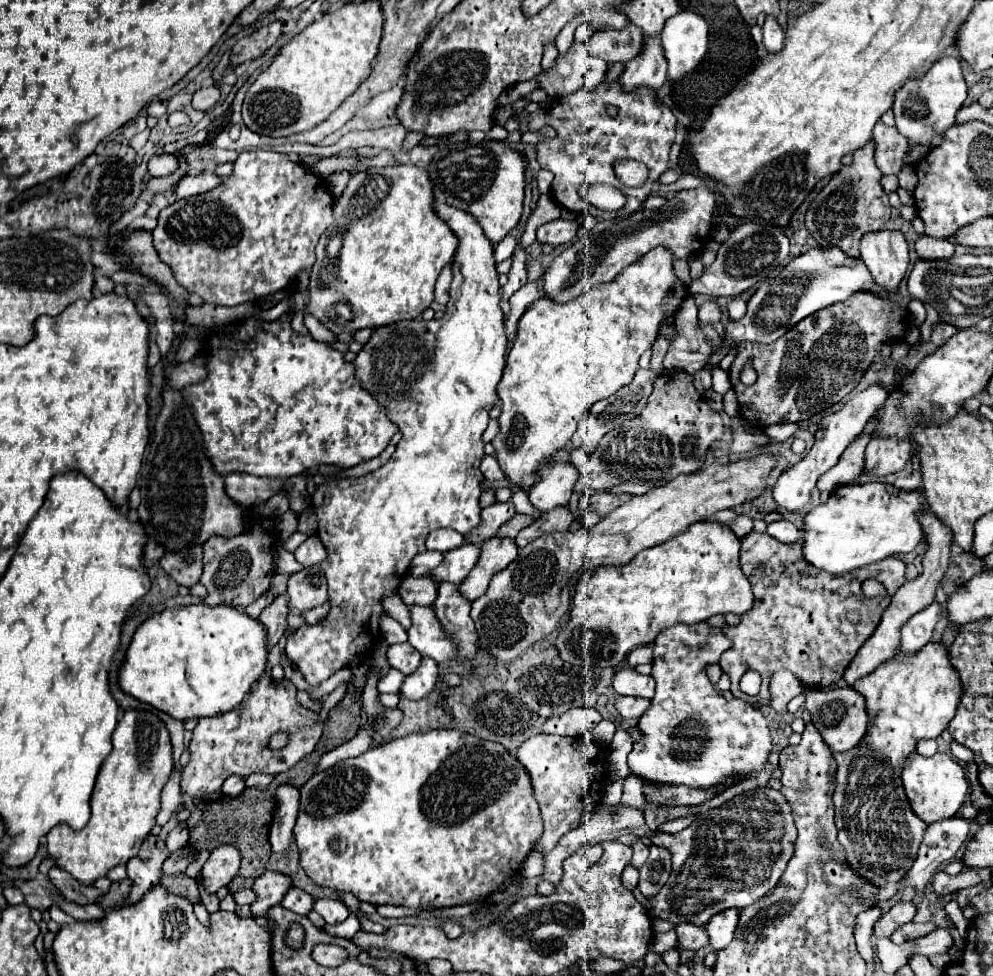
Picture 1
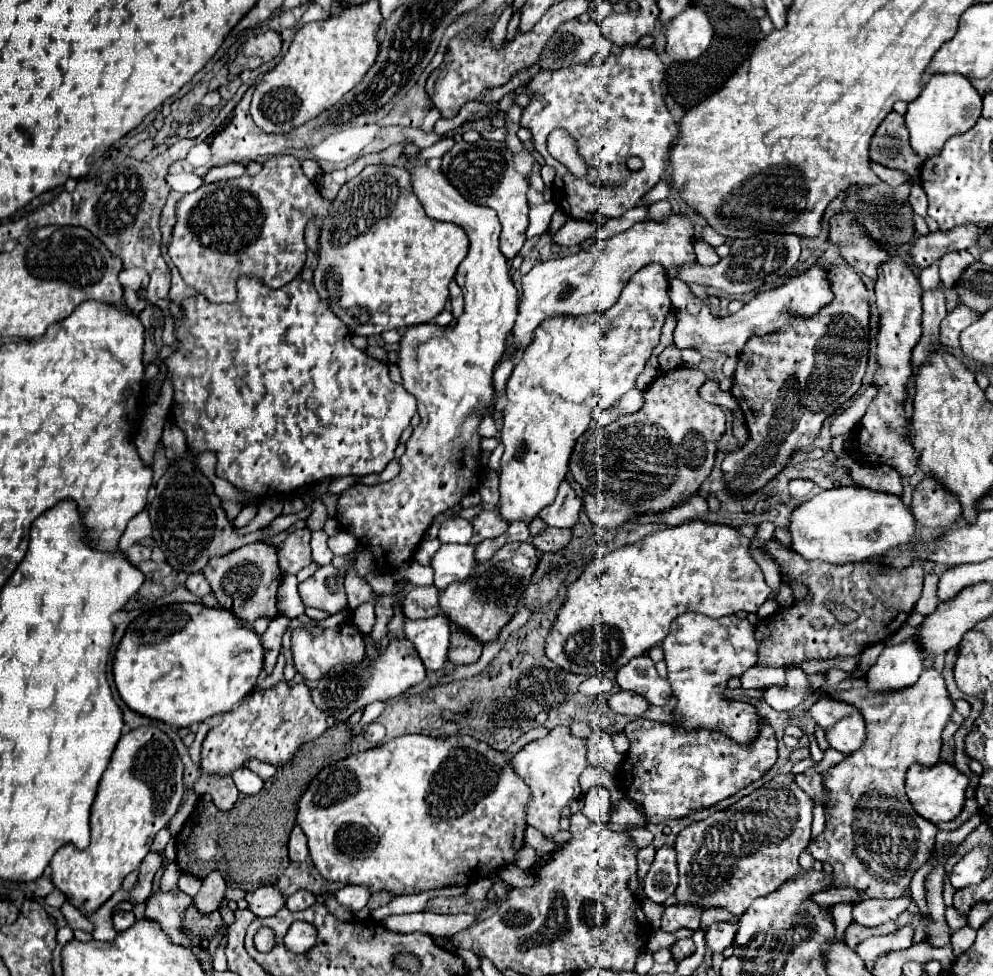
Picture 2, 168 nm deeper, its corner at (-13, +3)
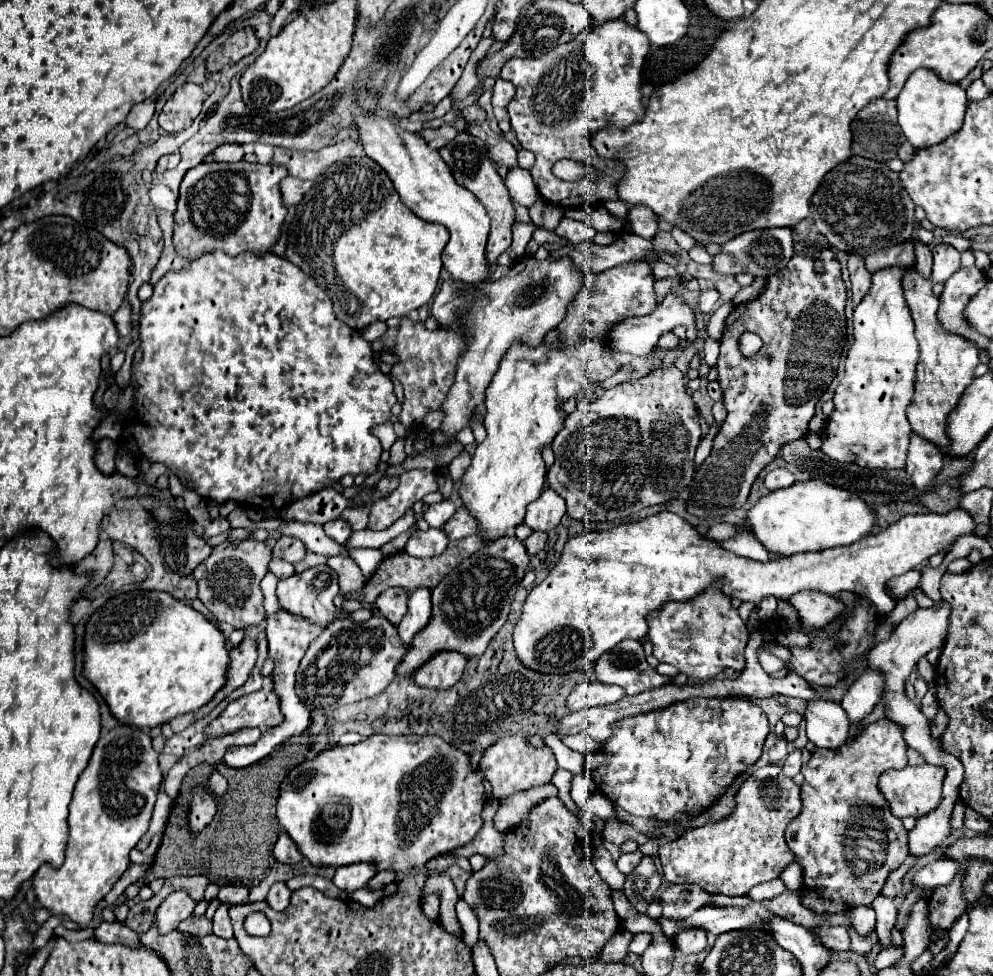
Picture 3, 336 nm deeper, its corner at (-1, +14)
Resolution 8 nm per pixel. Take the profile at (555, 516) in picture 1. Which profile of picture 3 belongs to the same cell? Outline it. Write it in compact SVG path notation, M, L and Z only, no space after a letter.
M534 530L528 538L526 538L526 548L528 548L528 552L534 556L534 554L538 554L542 548L544 548L544 544L546 544L546 540L548 540L548 532L540 532L540 530Z

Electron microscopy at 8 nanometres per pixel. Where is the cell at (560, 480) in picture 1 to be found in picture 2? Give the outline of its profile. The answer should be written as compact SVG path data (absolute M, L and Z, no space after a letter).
M562 481L560 489L558 489L558 497L556 501L540 511L540 519L548 525L548 527L556 527L556 529L570 529L578 523L578 513L582 509L582 501L576 497L574 489L570 487L568 481Z

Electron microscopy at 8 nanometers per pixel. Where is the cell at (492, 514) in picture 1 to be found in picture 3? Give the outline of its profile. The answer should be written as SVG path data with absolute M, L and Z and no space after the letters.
M460 506L460 508L456 510L456 514L452 516L452 520L448 520L448 524L444 524L442 530L446 532L446 536L448 536L450 540L460 540L460 538L478 534L478 522L476 522L476 518L468 512L466 506Z

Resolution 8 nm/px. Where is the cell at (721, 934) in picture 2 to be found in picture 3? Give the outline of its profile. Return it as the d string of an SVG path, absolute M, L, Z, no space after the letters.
M686 928L678 932L674 942L684 954L698 954L706 948L706 932L702 928Z

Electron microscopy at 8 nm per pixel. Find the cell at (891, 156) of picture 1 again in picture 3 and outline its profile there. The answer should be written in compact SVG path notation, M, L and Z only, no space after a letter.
M878 98L858 112L852 122L852 150L858 156L888 162L898 156L898 148L906 142L898 128L896 100Z

